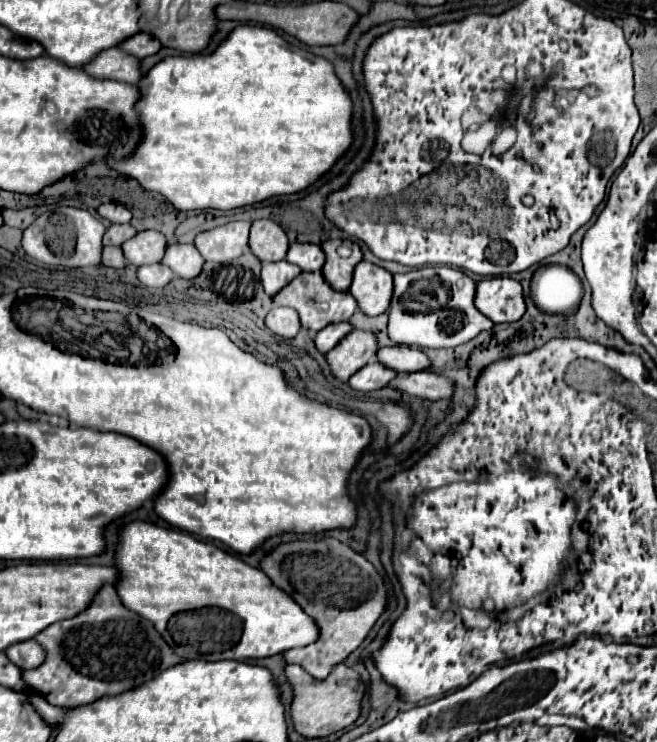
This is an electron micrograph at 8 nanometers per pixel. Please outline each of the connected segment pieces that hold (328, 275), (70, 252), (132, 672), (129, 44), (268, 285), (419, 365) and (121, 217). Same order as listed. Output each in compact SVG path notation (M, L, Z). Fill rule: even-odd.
M331 239L331 241L323 241L321 249L325 253L325 265L323 265L323 277L325 281L335 289L335 291L347 291L351 285L351 273L353 267L361 261L361 251L357 247L357 243L351 241L351 257L343 259L337 255L337 247L341 243L349 243L347 239Z
M57 207L53 211L41 213L33 225L23 231L21 245L27 255L33 259L47 263L47 265L61 265L61 267L87 267L99 265L101 253L101 237L105 233L105 225L95 219L87 209L75 207Z
M103 585L87 609L71 619L57 621L33 637L45 649L45 661L37 669L23 671L23 681L49 697L51 705L83 705L103 695L123 693L149 677L155 677L169 665L183 661L177 657L149 621L125 609L113 589Z
M135 33L129 39L121 41L119 49L123 49L129 55L135 55L135 57L143 59L147 55L157 53L161 49L161 43L153 35L149 35L149 33Z
M277 261L277 263L263 263L261 269L261 283L267 295L273 295L281 291L289 281L293 281L301 269L297 265L291 265L287 261Z
M381 347L375 355L375 359L393 369L395 373L411 373L411 371L425 371L429 367L429 359L421 349L413 347Z
M103 203L97 207L97 213L111 223L129 223L131 221L131 211L121 205L121 203Z

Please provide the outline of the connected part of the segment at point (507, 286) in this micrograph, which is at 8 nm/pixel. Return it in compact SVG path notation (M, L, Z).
M493 277L477 283L475 307L493 323L511 323L523 317L525 301L519 281Z

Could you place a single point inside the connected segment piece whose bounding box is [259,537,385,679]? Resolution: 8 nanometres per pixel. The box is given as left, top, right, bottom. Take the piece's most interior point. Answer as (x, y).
(339, 589)

